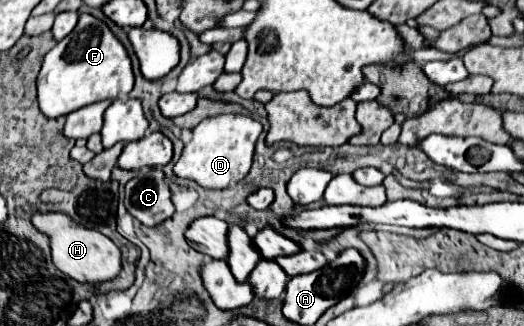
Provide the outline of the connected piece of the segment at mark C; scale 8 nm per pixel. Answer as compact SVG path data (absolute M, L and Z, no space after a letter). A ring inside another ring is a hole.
M151 168L147 174L137 176L125 186L125 206L145 226L157 226L173 216L171 190L167 176L161 168Z

